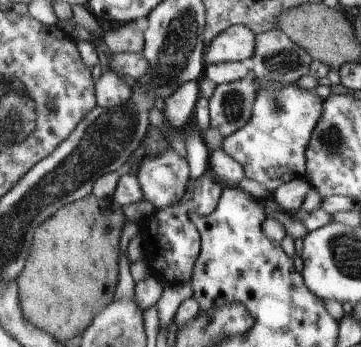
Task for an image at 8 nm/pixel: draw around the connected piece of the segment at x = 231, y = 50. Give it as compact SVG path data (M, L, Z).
M233 25L224 30L204 54L205 65L244 61L256 54L257 33L249 25Z

